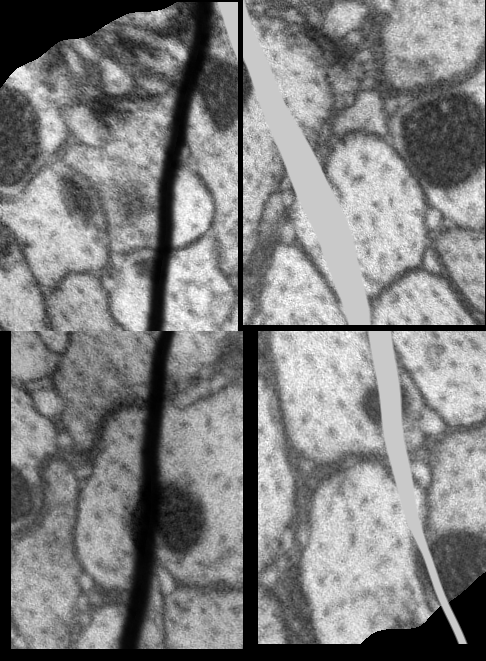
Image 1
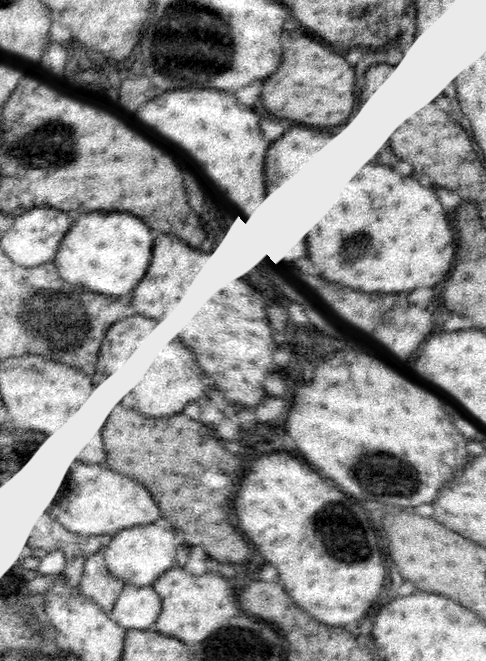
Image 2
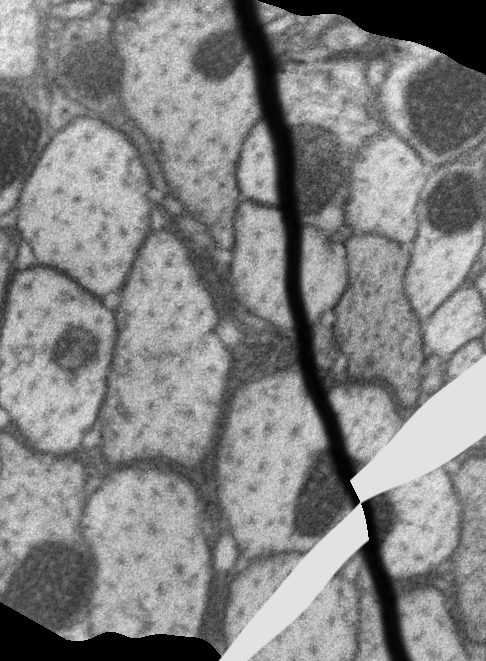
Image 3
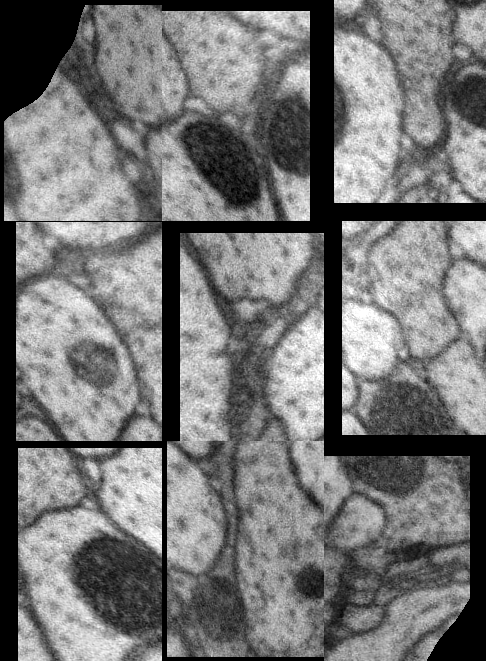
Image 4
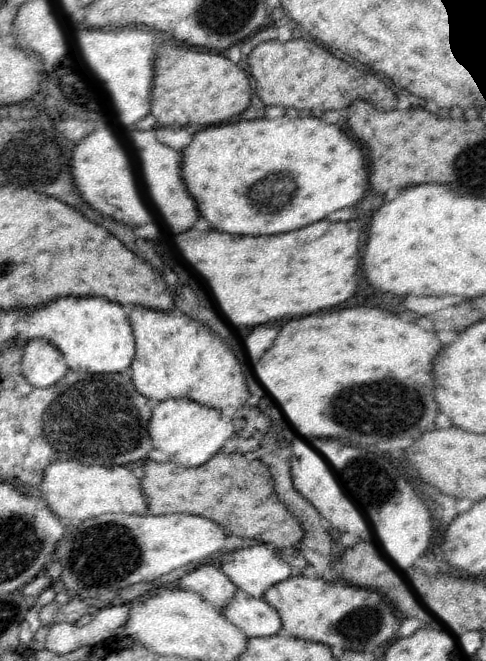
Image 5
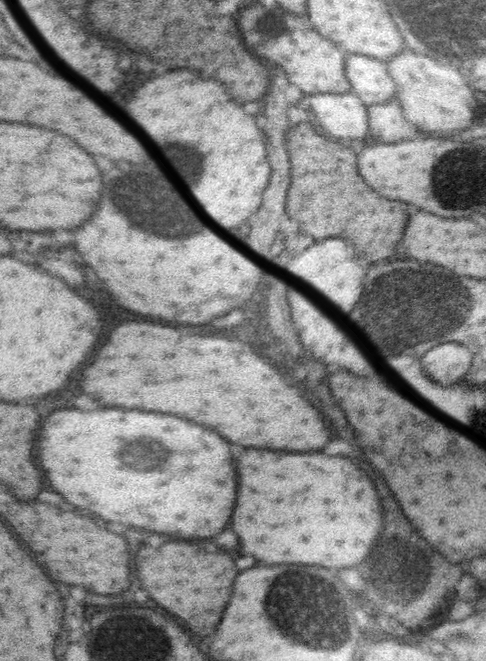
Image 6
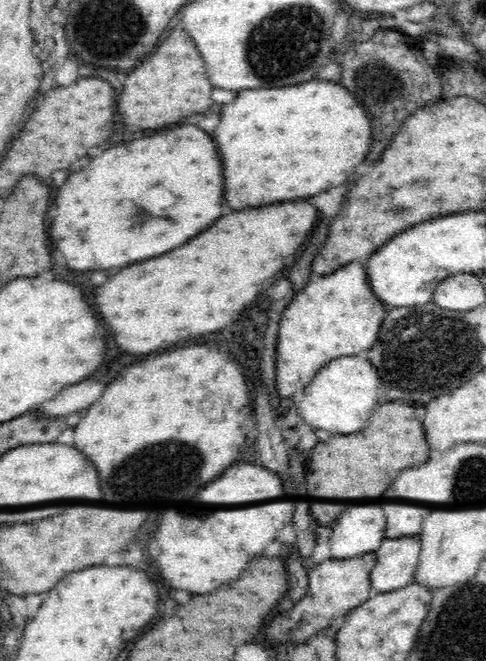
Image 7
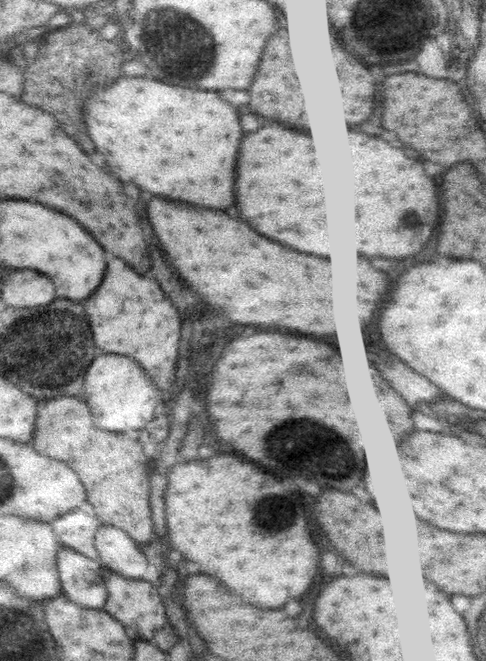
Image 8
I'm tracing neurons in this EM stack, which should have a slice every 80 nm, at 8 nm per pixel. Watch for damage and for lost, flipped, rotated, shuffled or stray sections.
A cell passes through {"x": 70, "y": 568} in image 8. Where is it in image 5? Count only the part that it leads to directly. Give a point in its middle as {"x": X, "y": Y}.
{"x": 255, "y": 617}

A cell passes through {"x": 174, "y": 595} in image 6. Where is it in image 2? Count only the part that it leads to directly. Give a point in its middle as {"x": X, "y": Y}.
{"x": 311, "y": 87}

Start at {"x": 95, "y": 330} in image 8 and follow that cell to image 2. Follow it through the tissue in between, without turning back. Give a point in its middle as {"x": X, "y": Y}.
{"x": 214, "y": 309}

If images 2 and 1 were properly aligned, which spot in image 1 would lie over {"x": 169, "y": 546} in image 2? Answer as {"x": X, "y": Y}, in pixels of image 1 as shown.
{"x": 40, "y": 371}

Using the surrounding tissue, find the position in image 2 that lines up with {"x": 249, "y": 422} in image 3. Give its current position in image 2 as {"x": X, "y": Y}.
{"x": 356, "y": 373}

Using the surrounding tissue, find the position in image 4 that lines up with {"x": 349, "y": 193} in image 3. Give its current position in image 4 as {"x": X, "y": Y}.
{"x": 433, "y": 394}

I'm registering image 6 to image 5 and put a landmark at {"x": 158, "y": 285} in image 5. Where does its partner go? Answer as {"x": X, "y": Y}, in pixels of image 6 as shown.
{"x": 333, "y": 393}

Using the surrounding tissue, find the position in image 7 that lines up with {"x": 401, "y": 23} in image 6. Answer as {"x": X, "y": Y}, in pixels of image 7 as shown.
{"x": 423, "y": 625}

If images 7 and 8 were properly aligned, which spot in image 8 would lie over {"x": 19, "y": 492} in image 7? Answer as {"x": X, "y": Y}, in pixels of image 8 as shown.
{"x": 477, "y": 481}

